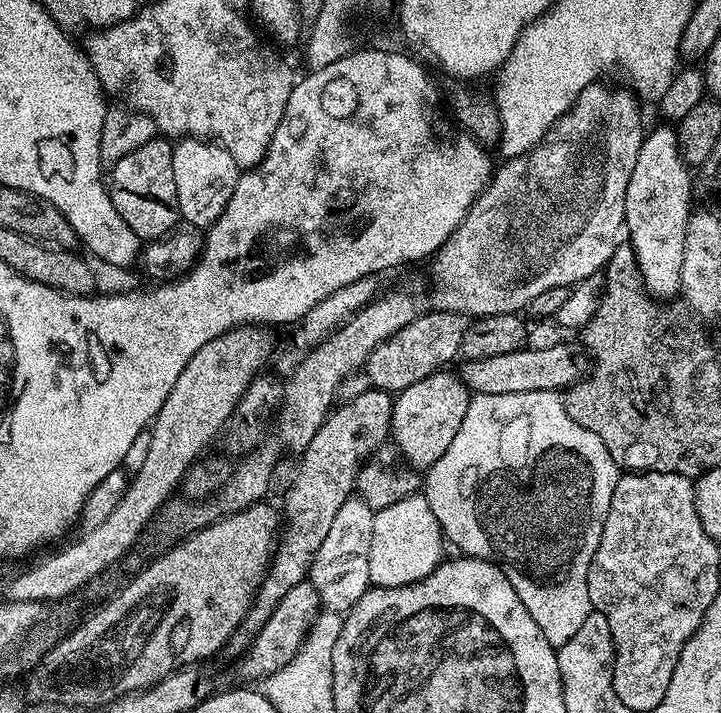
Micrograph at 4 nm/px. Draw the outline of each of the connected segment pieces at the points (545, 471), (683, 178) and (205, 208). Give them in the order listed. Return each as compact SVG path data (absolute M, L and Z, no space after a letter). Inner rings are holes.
M530 390L522 394L475 394L469 399L466 418L462 418L462 426L458 426L458 434L454 434L454 442L432 468L427 469L422 480L422 495L430 502L430 510L434 510L434 518L438 518L438 526L444 533L445 541L452 544L466 556L476 560L490 560L501 565L508 574L510 586L518 594L522 606L530 610L530 618L538 622L538 630L549 640L552 647L559 650L574 633L586 622L586 618L594 611L588 593L588 571L592 565L594 554L602 538L602 526L606 522L606 514L610 510L610 498L614 494L614 486L622 475L620 465L610 458L602 438L574 422L570 414L566 414L564 397L560 392L546 390Z
M662 127L653 132L651 129L638 150L634 174L630 174L630 186L626 186L624 211L626 236L636 255L644 289L660 302L680 292L682 254L686 254L686 226L694 211L691 204L693 173L684 162L675 127Z
M184 138L173 147L172 157L181 221L185 225L207 230L220 217L222 210L226 210L242 169L218 142Z

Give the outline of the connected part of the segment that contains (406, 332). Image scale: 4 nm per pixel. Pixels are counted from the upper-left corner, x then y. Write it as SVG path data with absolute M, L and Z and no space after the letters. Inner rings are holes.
M425 311L417 316L414 322L410 322L410 326L402 326L402 330L398 330L398 334L386 338L386 342L382 342L376 347L374 354L370 354L370 358L363 367L363 371L368 372L367 383L371 387L380 389L381 392L395 394L406 390L406 386L414 386L414 382L422 382L422 378L426 378L430 374L447 369L449 367L448 363L452 359L455 361L460 355L462 338L466 335L469 323L469 317L457 312Z

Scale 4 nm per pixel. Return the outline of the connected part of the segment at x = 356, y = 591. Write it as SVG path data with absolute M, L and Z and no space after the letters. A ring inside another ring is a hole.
M350 498L342 502L342 510L334 514L334 523L330 525L330 534L318 548L318 554L312 563L310 582L318 590L321 605L327 611L347 614L366 594L370 587L370 538L374 534L374 518L370 506L359 498Z

